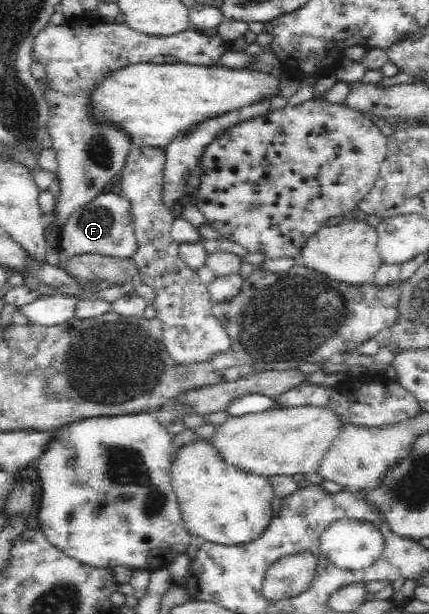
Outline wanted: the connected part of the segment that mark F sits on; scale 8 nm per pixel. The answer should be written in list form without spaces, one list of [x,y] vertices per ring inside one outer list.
[[[106,190],[94,200],[80,205],[68,215],[59,231],[57,240],[59,250],[68,257],[89,252],[100,253],[117,259],[132,259],[138,250],[138,239],[134,232],[130,201],[122,194]]]

